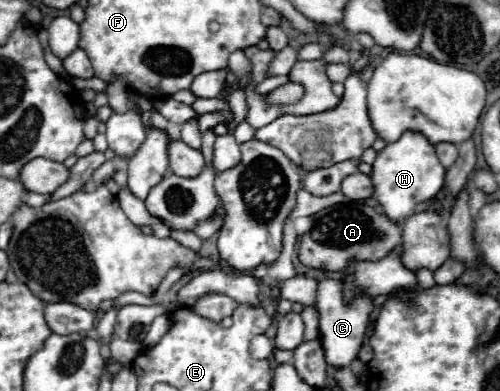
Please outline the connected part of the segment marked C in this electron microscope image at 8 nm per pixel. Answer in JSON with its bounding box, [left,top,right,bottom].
[313,279,373,367]

